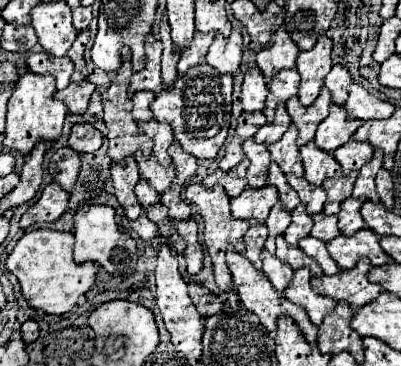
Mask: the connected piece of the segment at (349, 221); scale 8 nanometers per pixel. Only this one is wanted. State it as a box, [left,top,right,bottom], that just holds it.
[339,198,367,236]

